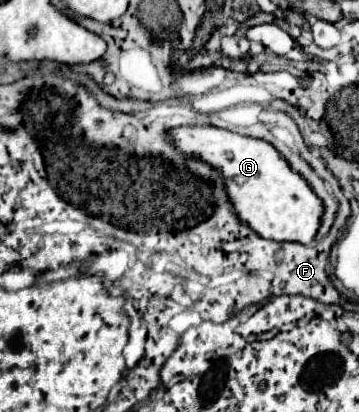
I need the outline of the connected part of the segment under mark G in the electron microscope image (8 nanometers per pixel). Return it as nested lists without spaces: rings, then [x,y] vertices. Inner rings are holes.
[[[210,125],[176,127],[168,133],[168,141],[182,155],[200,159],[220,171],[234,213],[254,233],[272,241],[294,241],[304,245],[314,239],[316,229],[320,227],[322,201],[270,143]]]

